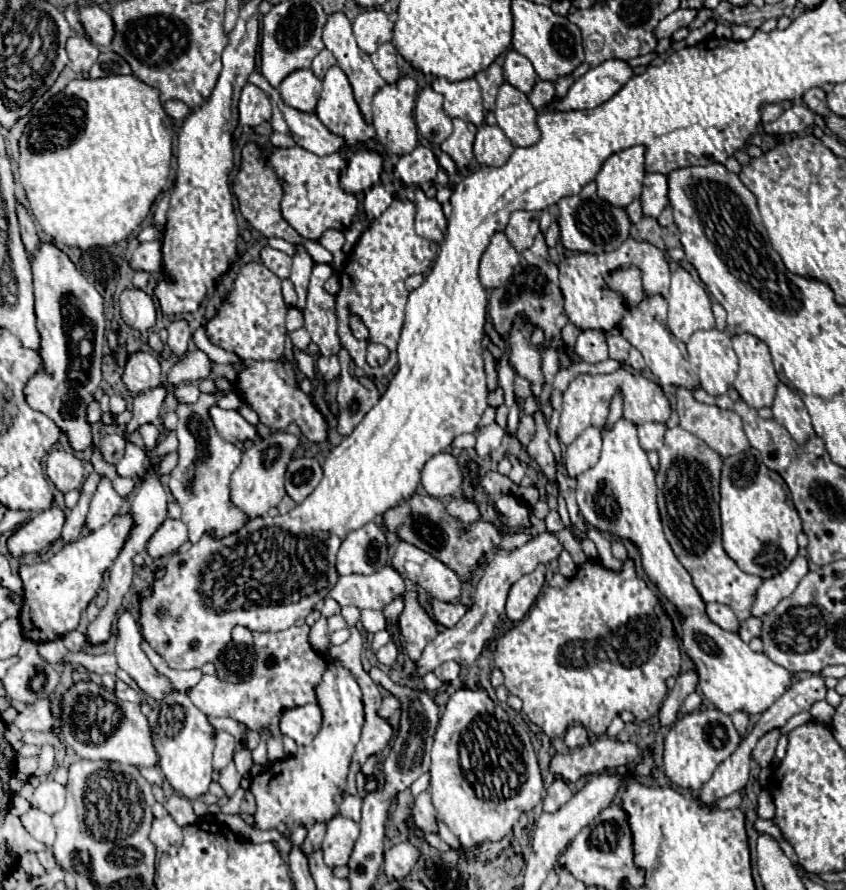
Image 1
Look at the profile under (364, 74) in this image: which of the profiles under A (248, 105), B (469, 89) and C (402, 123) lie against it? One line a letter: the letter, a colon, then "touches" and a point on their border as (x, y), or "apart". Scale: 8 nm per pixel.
A: apart
B: apart
C: touches (371, 101)

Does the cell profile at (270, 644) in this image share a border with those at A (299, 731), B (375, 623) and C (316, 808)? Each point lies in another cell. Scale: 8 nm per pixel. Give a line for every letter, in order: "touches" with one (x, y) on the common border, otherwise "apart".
A: touches (290, 707)
B: apart
C: touches (321, 676)

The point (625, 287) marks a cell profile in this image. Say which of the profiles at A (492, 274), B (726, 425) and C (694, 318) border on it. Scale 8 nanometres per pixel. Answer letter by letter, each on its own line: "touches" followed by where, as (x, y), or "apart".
A: apart
B: touches (684, 387)
C: touches (667, 322)

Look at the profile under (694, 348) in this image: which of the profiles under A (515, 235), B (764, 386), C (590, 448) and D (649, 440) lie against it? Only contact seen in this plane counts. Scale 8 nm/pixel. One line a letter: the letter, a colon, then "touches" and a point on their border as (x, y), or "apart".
A: apart
B: touches (737, 358)
C: apart
D: apart

